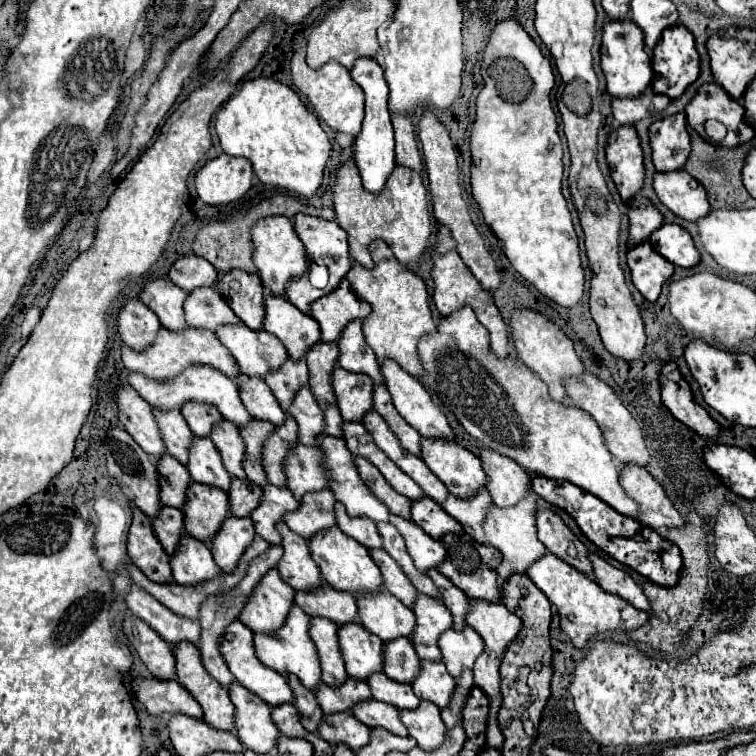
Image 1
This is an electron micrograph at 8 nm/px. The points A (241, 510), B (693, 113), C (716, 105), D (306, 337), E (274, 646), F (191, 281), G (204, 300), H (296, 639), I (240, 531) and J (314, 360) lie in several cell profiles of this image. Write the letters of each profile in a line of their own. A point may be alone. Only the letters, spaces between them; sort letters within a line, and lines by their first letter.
A
B C
D
E H
F
G
I
J

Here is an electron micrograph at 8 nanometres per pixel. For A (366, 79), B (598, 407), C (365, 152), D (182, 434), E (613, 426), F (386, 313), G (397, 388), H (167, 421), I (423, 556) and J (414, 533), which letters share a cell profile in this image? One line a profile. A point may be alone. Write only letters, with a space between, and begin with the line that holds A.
A C
B E
D H
F
G
I J

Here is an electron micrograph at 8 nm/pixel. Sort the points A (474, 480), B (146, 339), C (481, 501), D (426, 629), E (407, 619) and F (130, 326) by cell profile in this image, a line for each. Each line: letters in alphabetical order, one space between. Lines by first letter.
A
B F
C
D
E

